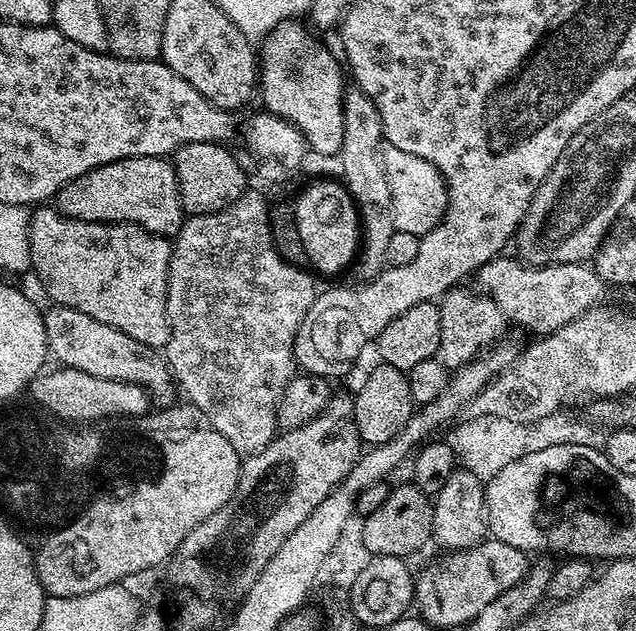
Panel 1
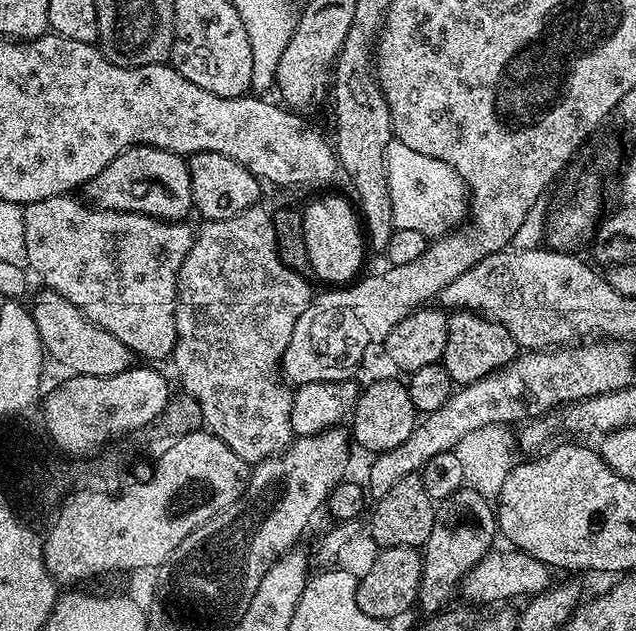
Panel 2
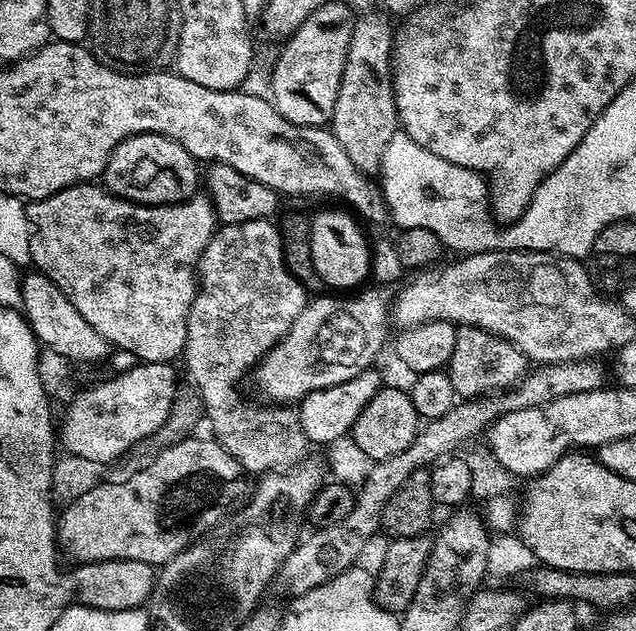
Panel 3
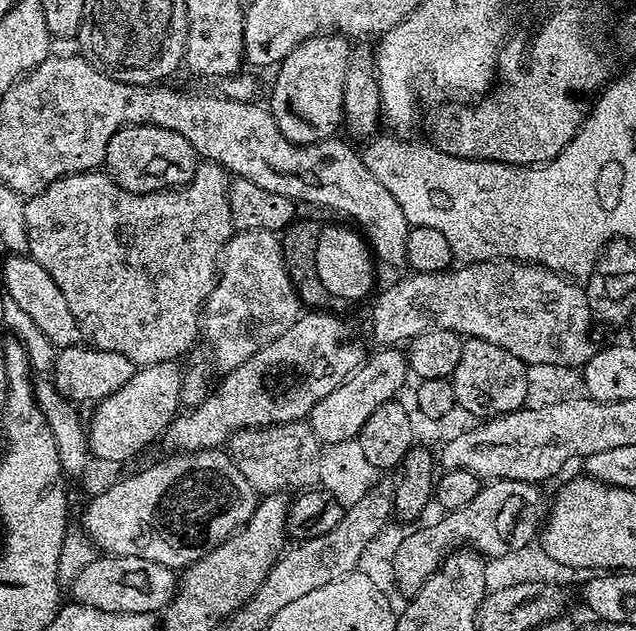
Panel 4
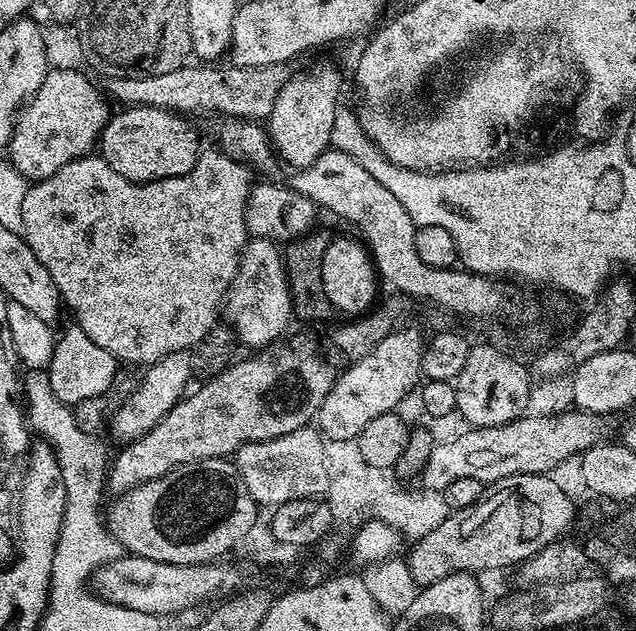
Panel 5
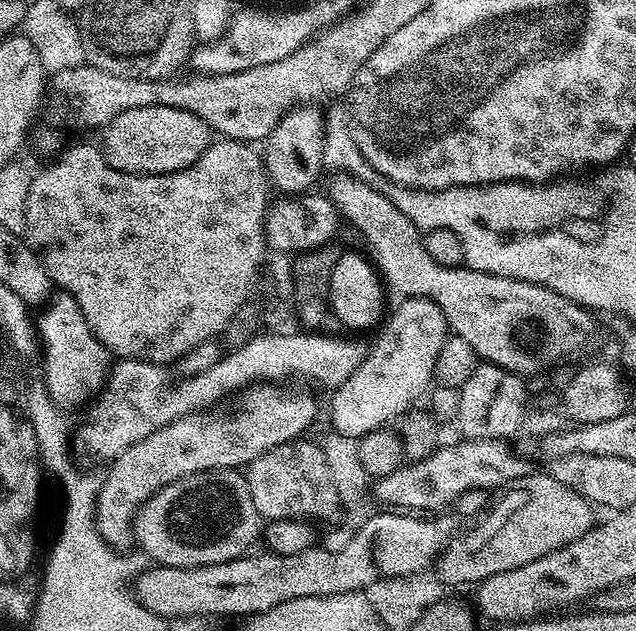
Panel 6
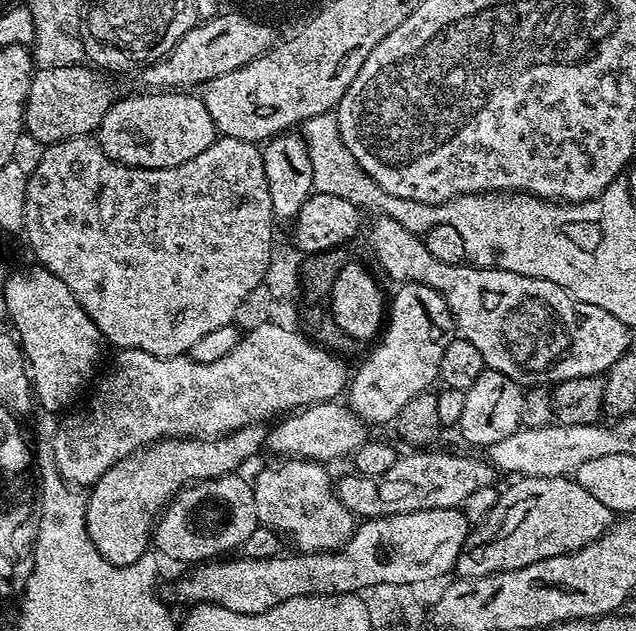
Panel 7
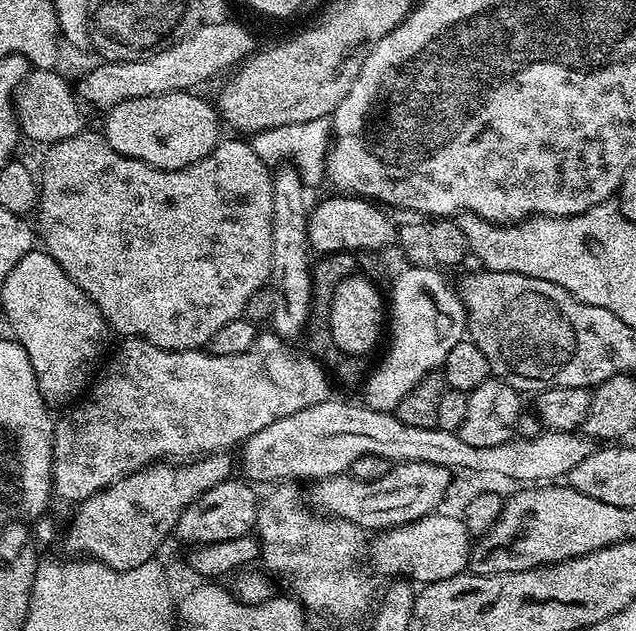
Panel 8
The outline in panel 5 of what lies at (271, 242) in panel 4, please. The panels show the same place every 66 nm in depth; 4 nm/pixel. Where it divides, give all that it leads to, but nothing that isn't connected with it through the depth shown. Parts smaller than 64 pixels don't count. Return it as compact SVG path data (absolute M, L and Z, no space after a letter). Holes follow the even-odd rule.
M249 239L244 245L244 252L240 255L240 268L232 280L232 287L226 297L226 312L228 308L227 323L236 332L236 339L248 348L264 348L267 344L275 345L284 332L288 320L293 319L292 295L288 289L288 279L284 273L284 258L281 249L271 240Z

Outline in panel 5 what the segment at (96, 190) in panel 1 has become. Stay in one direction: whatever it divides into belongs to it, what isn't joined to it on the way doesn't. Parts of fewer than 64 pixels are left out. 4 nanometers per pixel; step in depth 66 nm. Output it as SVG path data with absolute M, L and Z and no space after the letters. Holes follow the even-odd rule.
M131 106L120 113L109 115L108 124L100 131L99 155L122 178L130 178L139 184L162 178L184 176L194 170L202 151L200 136L192 129L191 119L167 108L134 108Z

